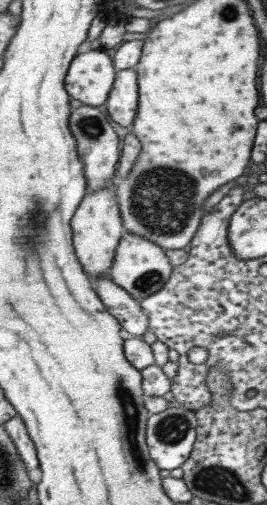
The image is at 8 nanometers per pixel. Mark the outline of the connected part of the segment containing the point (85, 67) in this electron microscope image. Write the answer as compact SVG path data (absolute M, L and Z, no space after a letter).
M85 47L71 63L65 83L72 99L98 107L107 103L117 74L114 60L104 49Z

